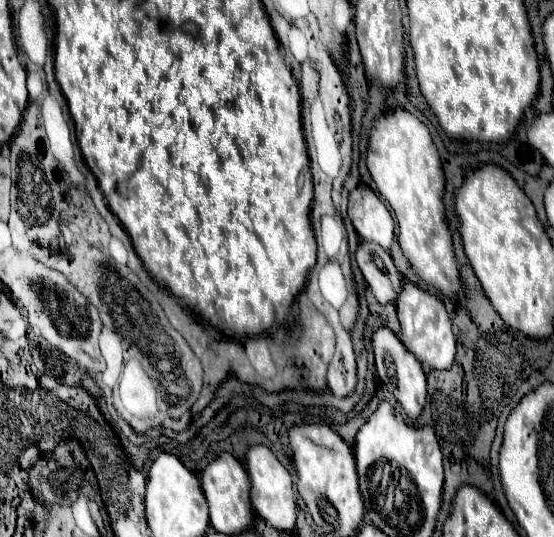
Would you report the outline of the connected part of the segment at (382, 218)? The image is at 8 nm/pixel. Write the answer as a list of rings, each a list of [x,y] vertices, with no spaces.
[[[355,187],[349,193],[349,219],[361,239],[389,249],[393,241],[393,217],[369,187]]]

